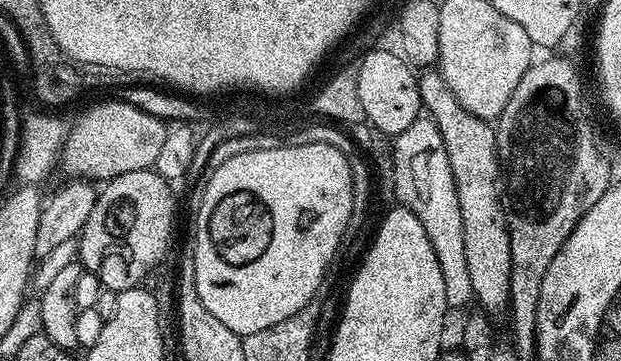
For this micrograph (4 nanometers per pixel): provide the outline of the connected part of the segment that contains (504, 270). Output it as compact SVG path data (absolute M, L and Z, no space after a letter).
M423 70L418 75L418 88L425 114L434 120L436 129L440 129L448 153L448 165L452 165L464 229L464 257L468 260L468 277L472 277L474 299L482 306L479 308L483 312L505 312L510 305L512 245L510 222L502 208L495 128L487 120L469 115L437 70Z

